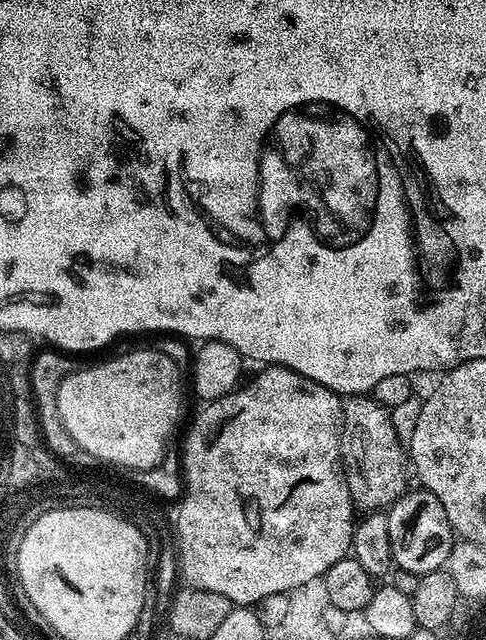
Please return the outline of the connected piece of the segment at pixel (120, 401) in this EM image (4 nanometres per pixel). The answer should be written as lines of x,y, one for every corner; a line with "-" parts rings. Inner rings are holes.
140,348
137,352
124,352
121,356
116,356
113,360
104,360
101,364
96,364
93,368
77,367
70,375
64,379
62,386
58,386
58,414
70,434
74,438
81,453
97,456
97,458
107,458
107,460
117,460
118,466
147,466
157,460
162,460
165,453
170,448
168,439
172,436
172,431
176,428
176,423
180,420
180,399
184,392
180,389
180,368
164,352
155,352
152,348

